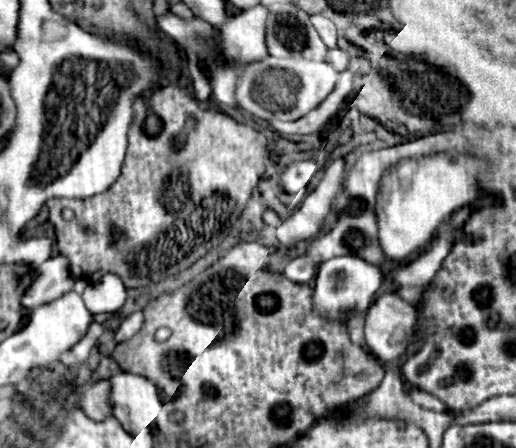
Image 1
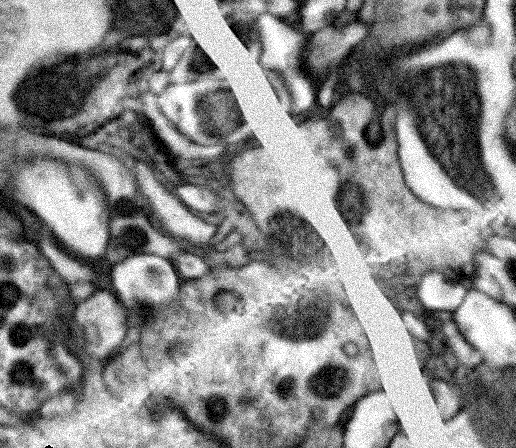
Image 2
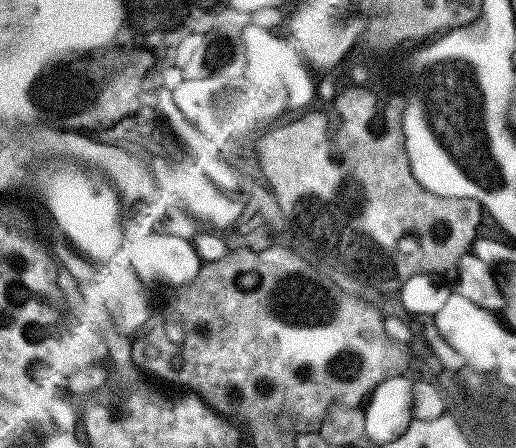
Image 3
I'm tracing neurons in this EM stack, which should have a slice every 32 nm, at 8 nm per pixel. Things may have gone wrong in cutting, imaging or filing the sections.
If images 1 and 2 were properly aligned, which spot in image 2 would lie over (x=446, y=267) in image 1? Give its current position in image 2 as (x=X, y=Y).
(x=44, y=265)

